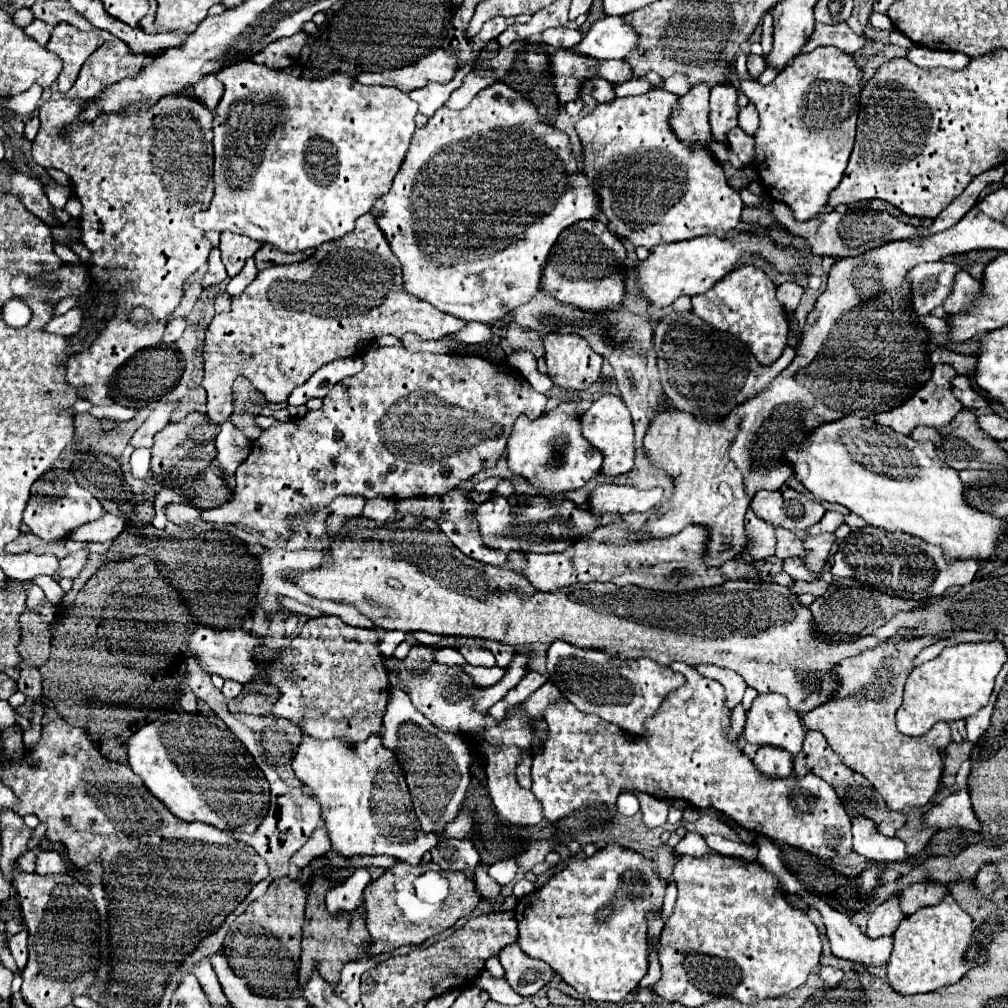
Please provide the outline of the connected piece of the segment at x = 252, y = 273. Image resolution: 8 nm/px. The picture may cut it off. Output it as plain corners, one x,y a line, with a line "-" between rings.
249,259
247,263
245,263
245,269
237,275
237,277
233,277
231,281
229,281
229,285
227,285
227,293
231,295
231,297
235,297
235,295
239,295
255,277
257,277
257,267
255,267
255,261
253,259

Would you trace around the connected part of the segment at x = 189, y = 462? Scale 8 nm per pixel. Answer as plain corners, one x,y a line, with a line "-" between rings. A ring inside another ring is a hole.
191,413
191,417
185,417
185,421
169,423
161,433
155,435
155,443
151,447
153,457
157,457
151,461
153,473
161,473
161,469
165,469
165,465
173,465
173,485
175,483
185,485
185,481
189,481
195,475
189,471
205,471
215,461
215,457
217,457
215,437
219,435
219,431
221,431
221,427
211,423
209,417
203,413
-
189,419
201,419
201,425
197,421
187,423

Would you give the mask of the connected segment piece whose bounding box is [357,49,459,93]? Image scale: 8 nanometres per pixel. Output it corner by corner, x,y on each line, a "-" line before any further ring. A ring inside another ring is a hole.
437,49
425,55
423,59
419,59
417,63
401,69
383,71
383,73
361,73
357,81
363,85
389,85
389,87
397,87
403,93
409,93
413,89
423,87
429,81
449,83
455,77
457,67
459,61
453,53

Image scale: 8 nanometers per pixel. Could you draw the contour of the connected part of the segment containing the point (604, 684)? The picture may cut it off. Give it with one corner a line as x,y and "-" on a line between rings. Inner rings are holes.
555,641
549,645
547,653
547,669
551,683
565,695
569,701
581,709
583,713
593,713
609,723
621,725
631,733
643,733
645,719
657,713
657,707
667,697
669,691
681,687
685,677
677,675
669,667
661,667
647,657
625,661
625,663
609,663
611,659
605,653
597,653
591,649
577,649
575,645
565,645
565,641

